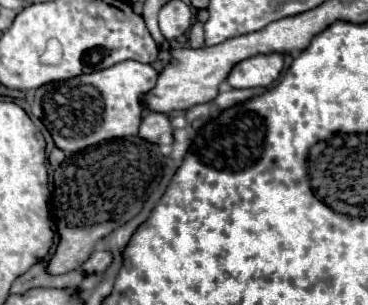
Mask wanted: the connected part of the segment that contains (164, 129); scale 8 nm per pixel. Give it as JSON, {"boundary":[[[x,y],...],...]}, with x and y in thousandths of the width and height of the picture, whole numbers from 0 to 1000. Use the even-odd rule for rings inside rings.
{"boundary":[[[394,367],[378,420],[378,446],[421,466],[421,472],[470,472],[470,407],[454,374],[438,367]]]}

